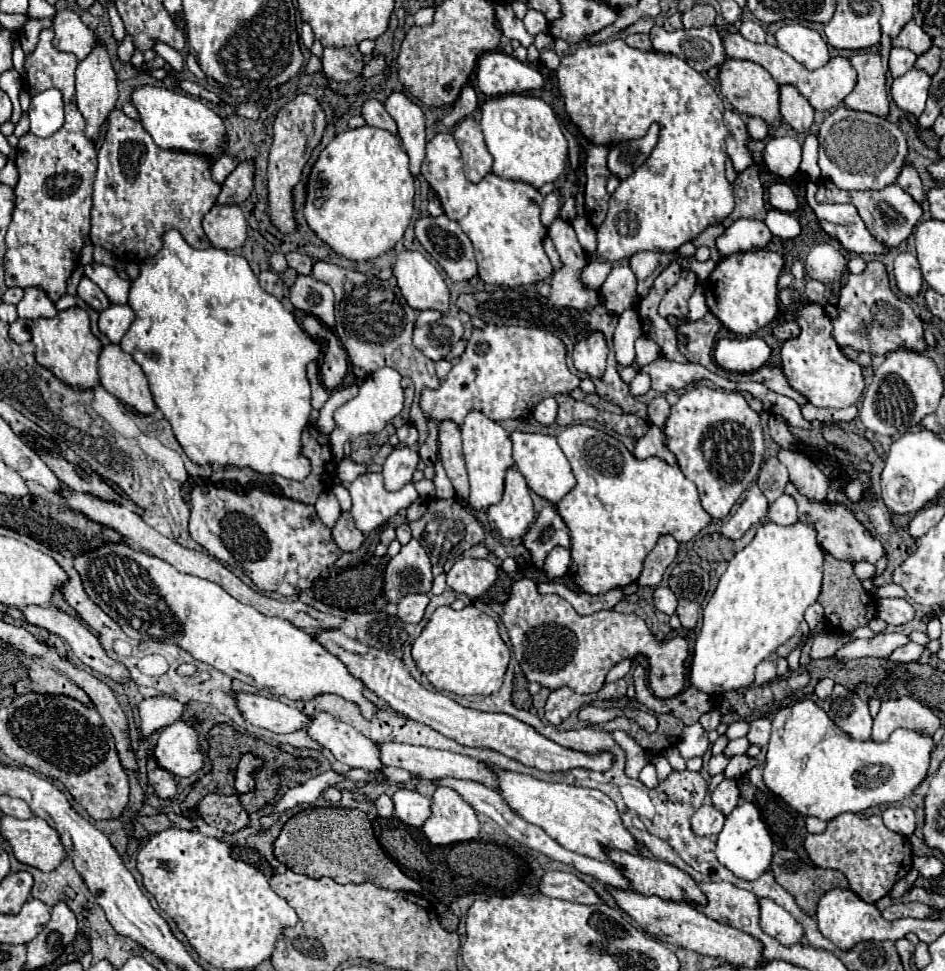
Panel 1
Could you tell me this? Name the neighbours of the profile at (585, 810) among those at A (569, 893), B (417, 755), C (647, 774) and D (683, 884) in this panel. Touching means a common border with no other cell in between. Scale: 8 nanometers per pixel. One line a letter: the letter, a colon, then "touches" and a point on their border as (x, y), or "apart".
A: apart
B: touches (496, 778)
C: apart
D: touches (621, 850)

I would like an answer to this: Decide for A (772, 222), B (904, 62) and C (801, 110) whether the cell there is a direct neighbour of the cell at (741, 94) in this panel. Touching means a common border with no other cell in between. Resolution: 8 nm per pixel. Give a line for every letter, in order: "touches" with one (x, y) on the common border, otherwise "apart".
A: apart
B: apart
C: touches (778, 102)

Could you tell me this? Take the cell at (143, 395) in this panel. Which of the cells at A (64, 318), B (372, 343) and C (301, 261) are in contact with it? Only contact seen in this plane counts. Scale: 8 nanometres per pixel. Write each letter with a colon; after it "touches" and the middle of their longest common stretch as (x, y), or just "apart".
A: touches (97, 366)
B: apart
C: apart

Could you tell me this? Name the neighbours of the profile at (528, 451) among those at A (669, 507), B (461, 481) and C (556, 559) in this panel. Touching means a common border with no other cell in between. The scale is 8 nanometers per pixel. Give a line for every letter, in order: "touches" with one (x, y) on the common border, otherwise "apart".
A: touches (570, 468)
B: apart
C: apart

